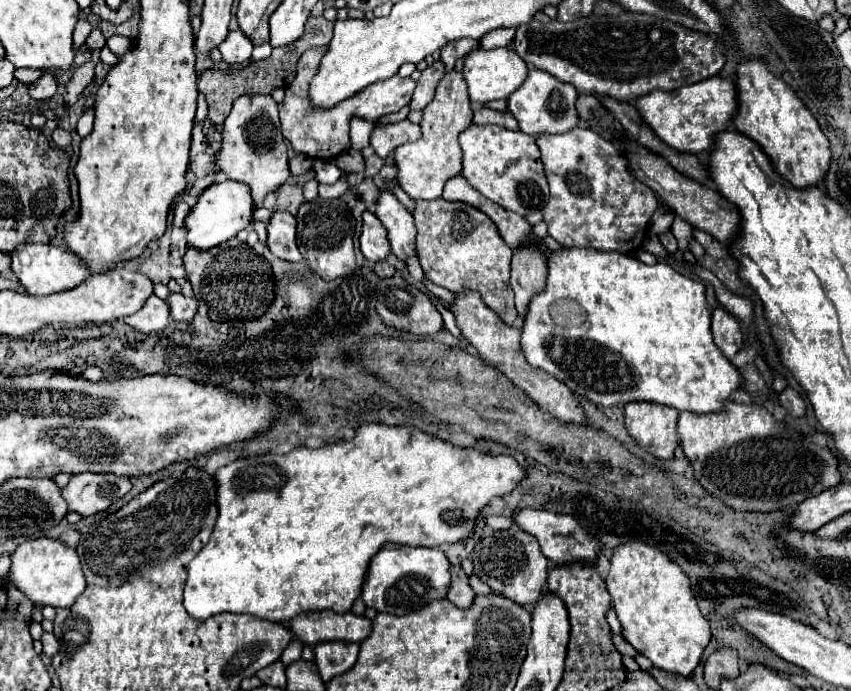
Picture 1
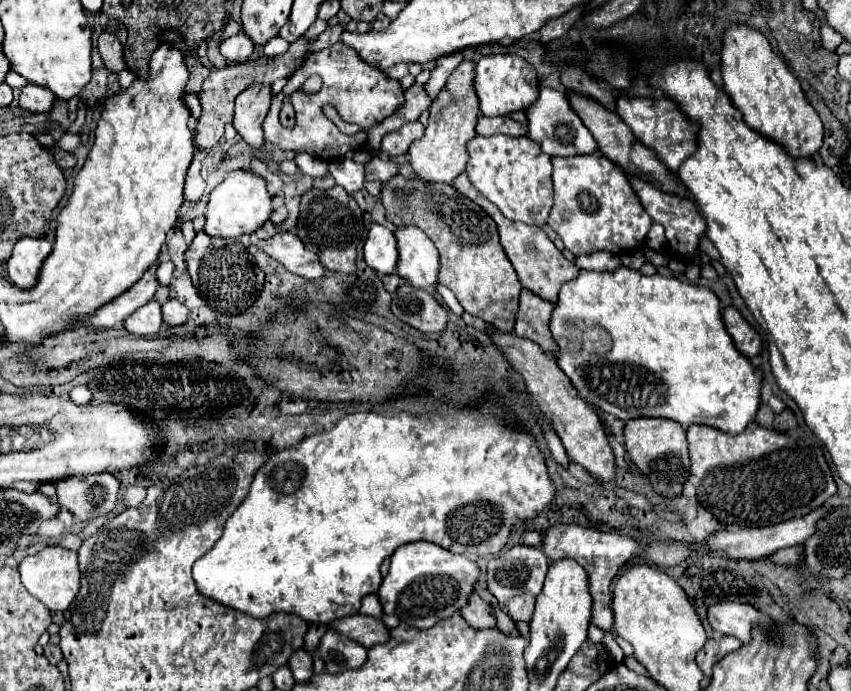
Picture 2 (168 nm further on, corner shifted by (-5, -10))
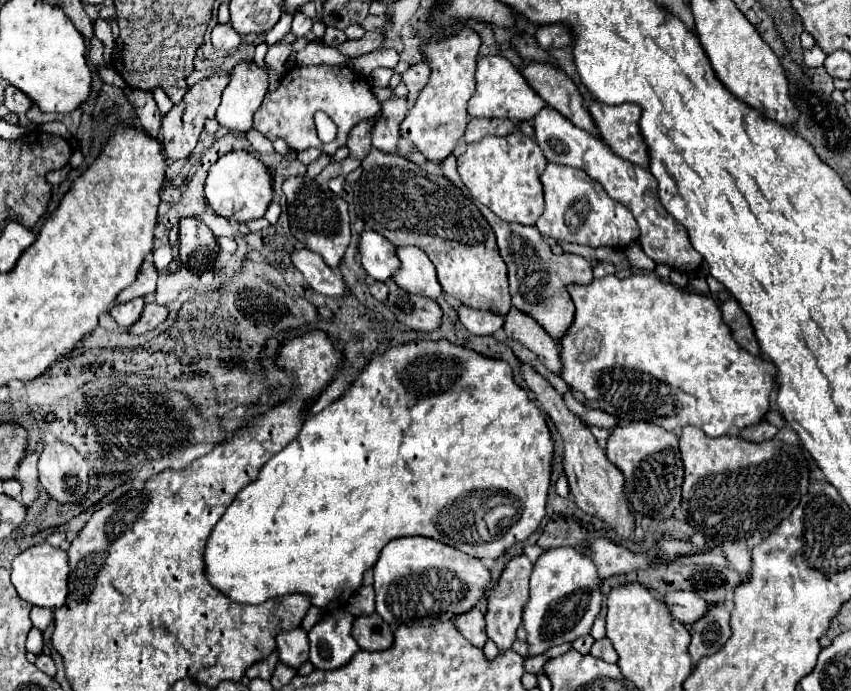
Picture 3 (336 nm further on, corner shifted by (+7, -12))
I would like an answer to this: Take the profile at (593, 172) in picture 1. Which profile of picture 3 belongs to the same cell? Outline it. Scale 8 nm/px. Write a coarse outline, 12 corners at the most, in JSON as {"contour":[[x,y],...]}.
{"contour":[[548,163],[542,237],[620,249],[634,215],[582,169]]}

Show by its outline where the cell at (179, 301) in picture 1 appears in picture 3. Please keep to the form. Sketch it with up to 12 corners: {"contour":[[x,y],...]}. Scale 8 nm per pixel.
{"contour":[[148,303],[142,319],[130,327],[134,335],[156,329],[166,317],[166,307]]}

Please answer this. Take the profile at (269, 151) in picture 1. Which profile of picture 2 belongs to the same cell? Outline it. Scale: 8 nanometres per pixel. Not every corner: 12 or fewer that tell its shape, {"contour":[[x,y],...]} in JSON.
{"contour":[[252,85],[236,97],[234,129],[254,149],[262,121],[270,87]]}

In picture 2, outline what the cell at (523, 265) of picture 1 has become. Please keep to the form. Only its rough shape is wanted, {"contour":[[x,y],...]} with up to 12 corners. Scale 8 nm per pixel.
{"contour":[[522,289],[514,333],[546,353],[552,301]]}

